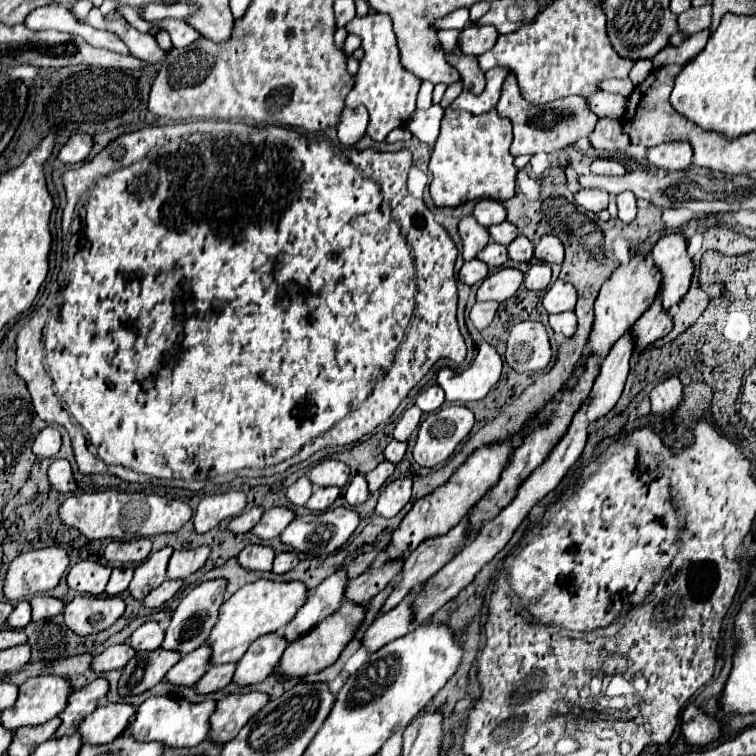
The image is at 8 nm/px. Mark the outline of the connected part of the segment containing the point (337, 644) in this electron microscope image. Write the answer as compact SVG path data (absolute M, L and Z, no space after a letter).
M344 602L336 610L336 614L328 616L322 624L312 628L308 634L296 638L296 642L288 644L280 664L276 666L276 672L280 672L284 678L292 678L292 676L308 676L332 666L338 660L340 652L346 648L346 644L354 638L356 630L364 622L364 616L366 616L366 606L352 606L350 602Z

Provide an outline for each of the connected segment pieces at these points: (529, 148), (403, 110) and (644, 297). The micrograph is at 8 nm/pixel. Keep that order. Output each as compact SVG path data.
M512 72L504 80L502 96L496 110L500 116L512 120L512 126L514 126L514 142L510 146L512 156L520 156L520 154L532 156L536 152L552 154L552 152L564 150L570 144L574 144L578 138L590 136L590 132L596 128L596 122L598 122L598 116L592 114L592 110L588 110L588 102L582 96L568 96L556 102L548 102L544 106L532 106L520 96L516 74Z
M388 14L356 16L346 24L346 30L362 38L360 48L364 50L358 74L354 76L354 88L346 96L346 108L358 108L360 104L364 104L370 112L368 136L376 142L382 142L390 130L404 126L414 114L416 94L418 94L422 80L416 78L412 72L404 70L400 62L400 52L396 48L396 34L392 26L392 18L388 18Z
M640 254L632 256L628 266L620 266L614 270L614 274L610 276L608 282L604 282L598 298L596 298L596 306L594 306L594 324L592 330L588 334L588 354L584 354L584 358L592 356L592 354L600 354L600 360L608 356L608 350L614 346L614 342L618 338L622 338L632 324L640 318L640 314L644 314L644 310L648 310L648 306L652 306L656 294L658 294L658 286L660 286L660 272L654 264L646 262Z

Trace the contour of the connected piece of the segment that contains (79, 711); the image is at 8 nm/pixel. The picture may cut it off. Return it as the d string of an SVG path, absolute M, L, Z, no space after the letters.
M96 678L88 686L74 690L72 696L68 698L66 710L60 714L62 726L56 730L56 736L60 738L66 734L74 734L78 730L80 722L84 720L84 716L98 708L98 700L108 694L108 688L110 686L108 686L106 678Z

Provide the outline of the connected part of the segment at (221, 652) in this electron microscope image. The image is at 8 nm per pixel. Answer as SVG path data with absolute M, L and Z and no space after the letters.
M260 578L256 582L242 586L236 594L232 594L222 604L220 620L212 628L212 634L208 636L208 644L212 646L212 662L214 664L238 662L256 638L260 638L268 632L278 632L288 622L292 622L292 618L296 616L300 606L304 606L306 596L308 596L308 588L304 584L300 584L298 580L276 582L276 580Z

